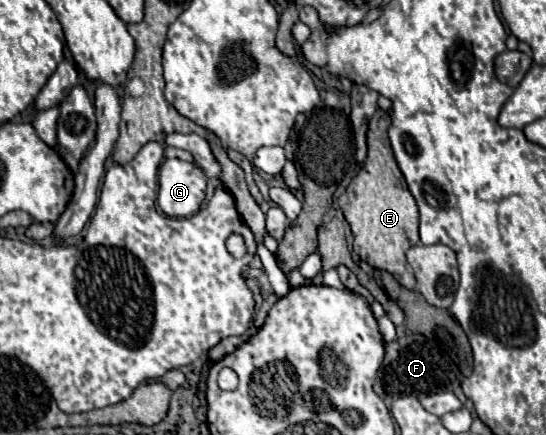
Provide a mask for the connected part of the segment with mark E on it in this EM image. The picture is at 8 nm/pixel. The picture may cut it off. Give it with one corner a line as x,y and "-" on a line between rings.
377,110
371,118
367,132
367,160
359,174
349,182
345,194
339,198
339,208
343,210
343,216
353,230
353,250
359,254
359,258
373,268
387,270
401,286
415,290
415,276
407,268
405,252
419,242
419,212
415,198
409,192
407,182
397,166
397,160
391,156
393,150
387,138
389,124
391,118
385,110

